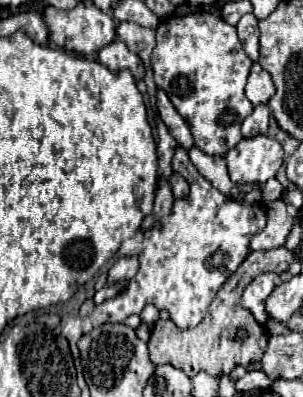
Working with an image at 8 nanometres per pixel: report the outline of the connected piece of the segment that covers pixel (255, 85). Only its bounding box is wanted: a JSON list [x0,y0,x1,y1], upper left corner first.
[246,63,276,105]

